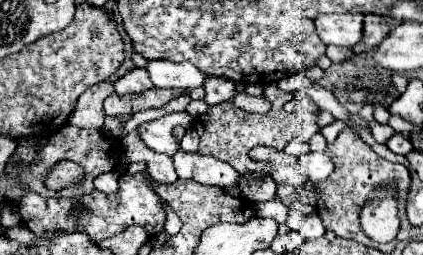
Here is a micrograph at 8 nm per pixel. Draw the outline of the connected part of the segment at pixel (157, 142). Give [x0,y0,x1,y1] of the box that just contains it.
[139,113,191,157]

